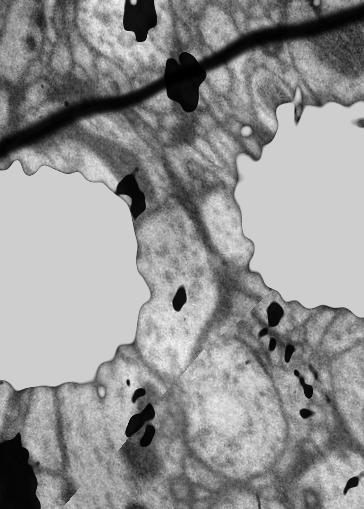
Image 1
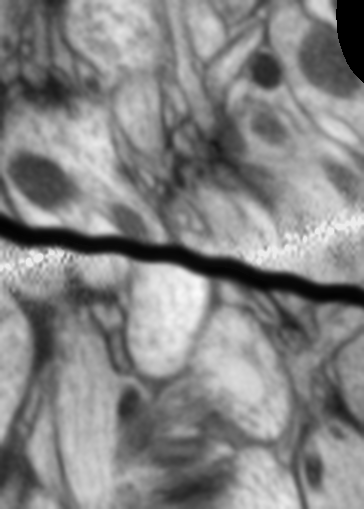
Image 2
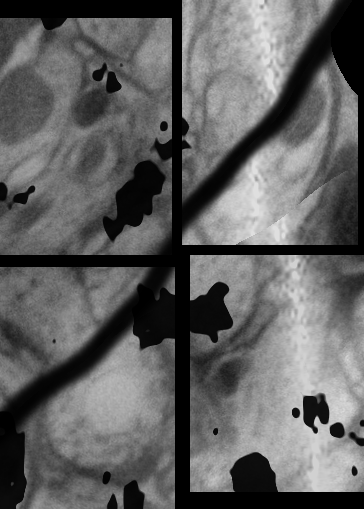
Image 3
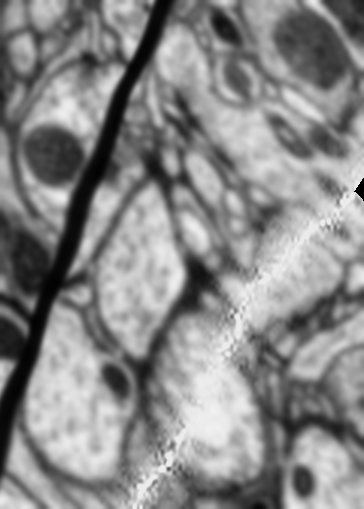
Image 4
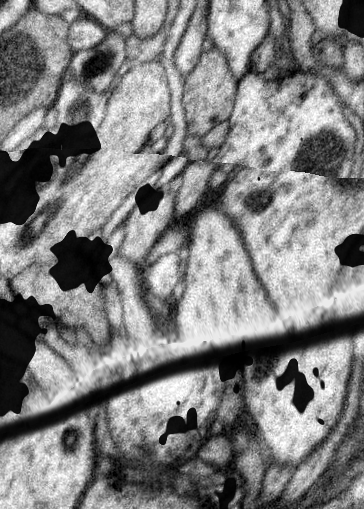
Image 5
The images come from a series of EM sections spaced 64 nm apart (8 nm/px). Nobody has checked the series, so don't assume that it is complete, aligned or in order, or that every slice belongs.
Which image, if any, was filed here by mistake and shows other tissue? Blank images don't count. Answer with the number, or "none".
none

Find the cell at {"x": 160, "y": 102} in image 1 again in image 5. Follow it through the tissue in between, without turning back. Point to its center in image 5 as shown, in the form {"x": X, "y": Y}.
{"x": 209, "y": 89}

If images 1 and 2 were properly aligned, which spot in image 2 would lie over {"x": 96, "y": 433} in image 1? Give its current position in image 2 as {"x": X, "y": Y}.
{"x": 83, "y": 439}

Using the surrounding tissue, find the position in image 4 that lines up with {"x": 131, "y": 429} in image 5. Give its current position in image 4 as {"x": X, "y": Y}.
{"x": 238, "y": 465}

